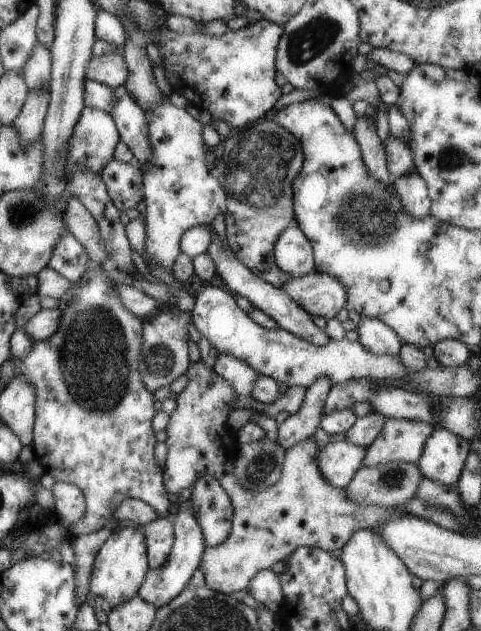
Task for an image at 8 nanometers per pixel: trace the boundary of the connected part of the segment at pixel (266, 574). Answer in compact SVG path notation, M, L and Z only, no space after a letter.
M270 568L261 569L252 576L245 589L248 595L258 601L260 605L264 605L266 609L280 615L280 609L284 602L277 573L272 572Z

